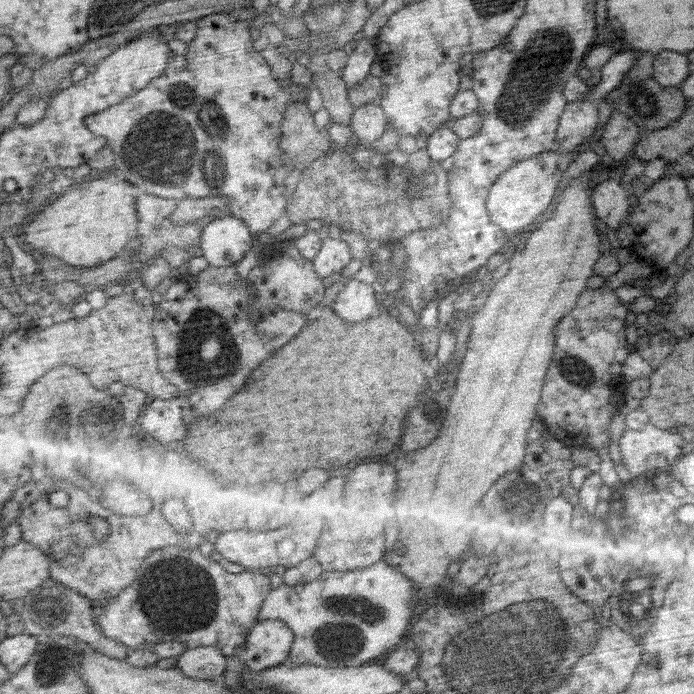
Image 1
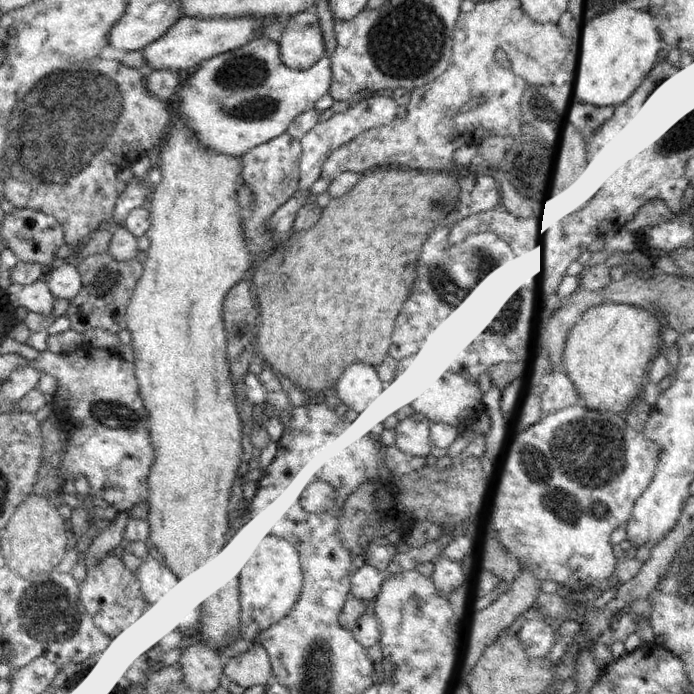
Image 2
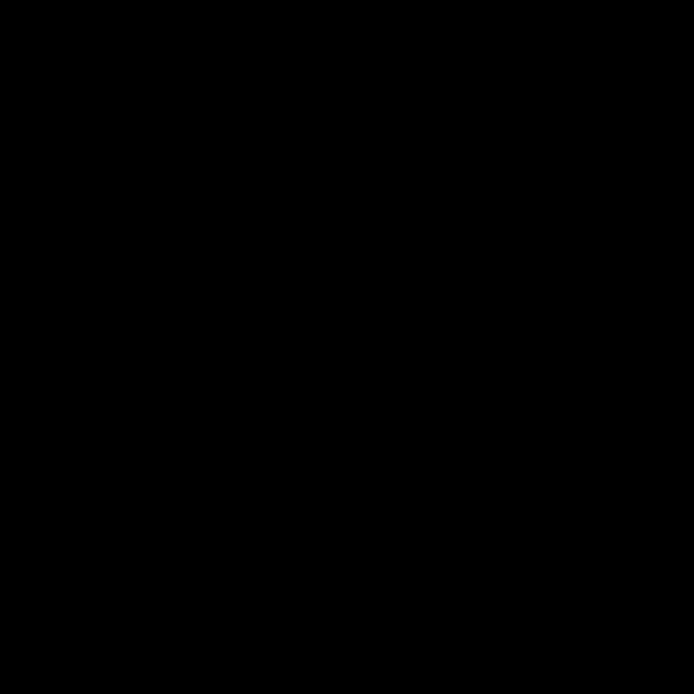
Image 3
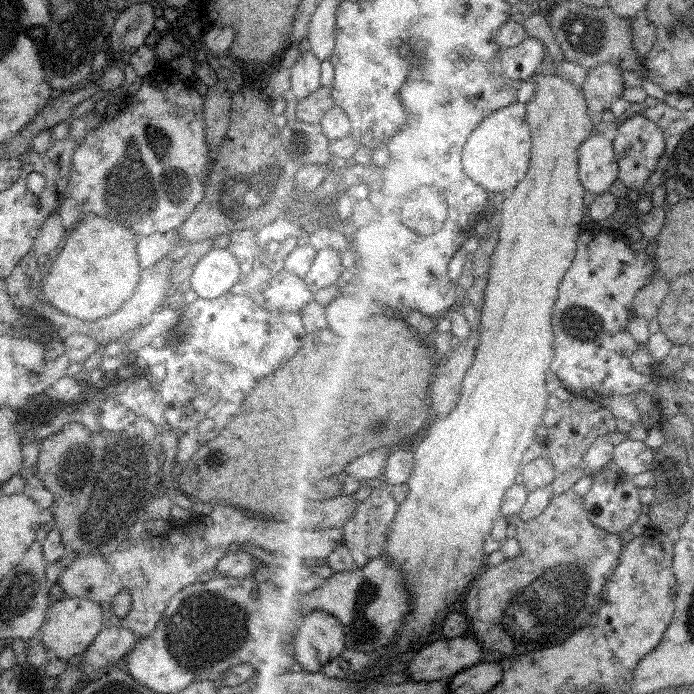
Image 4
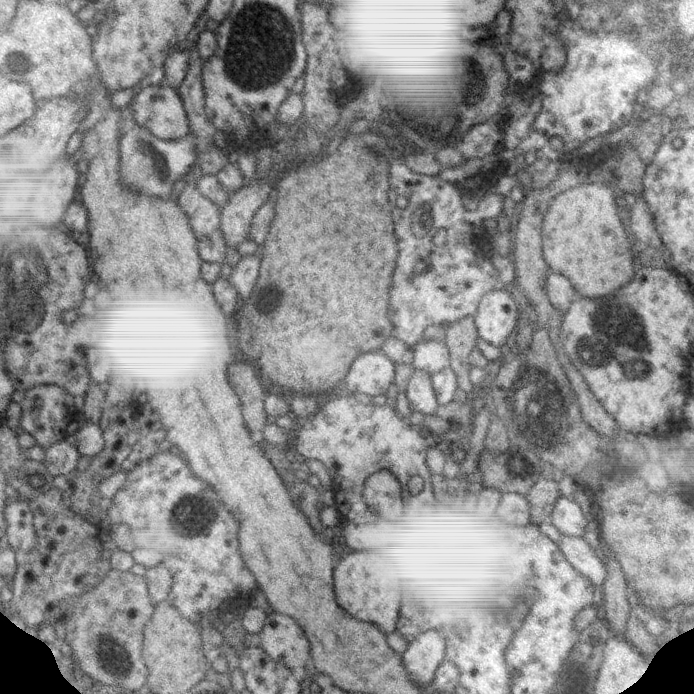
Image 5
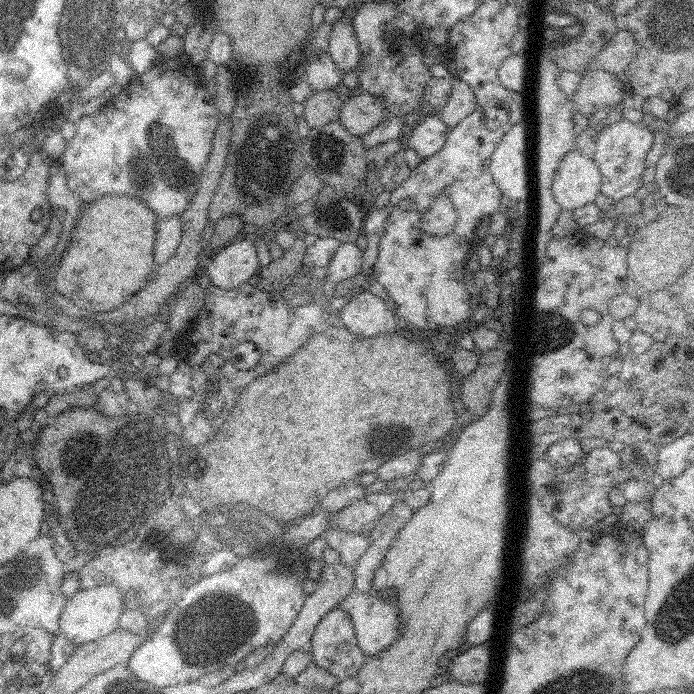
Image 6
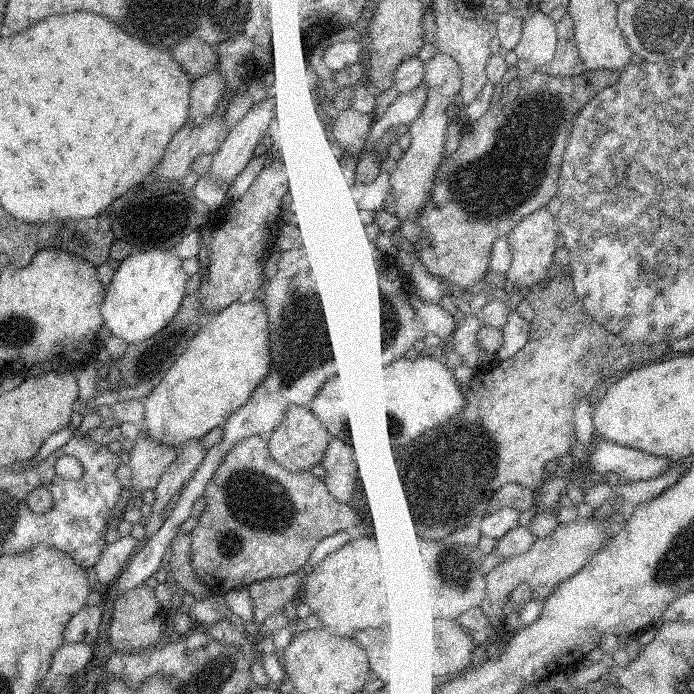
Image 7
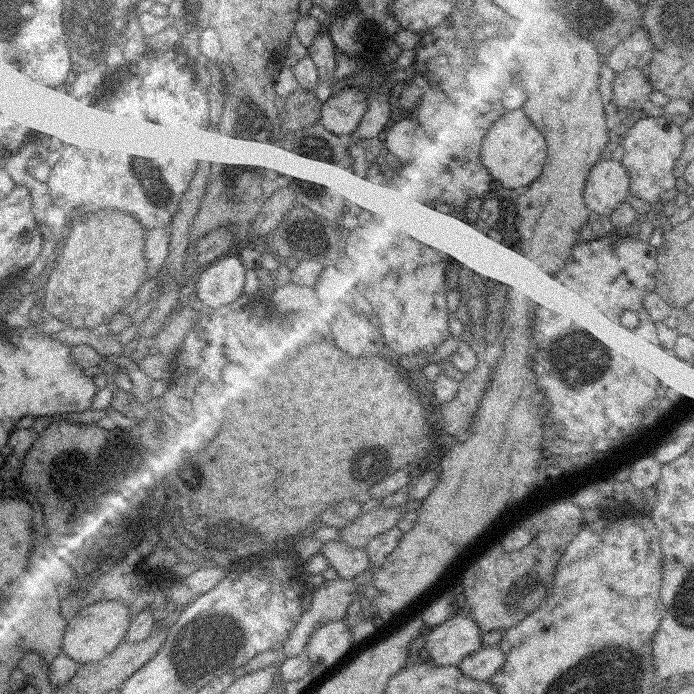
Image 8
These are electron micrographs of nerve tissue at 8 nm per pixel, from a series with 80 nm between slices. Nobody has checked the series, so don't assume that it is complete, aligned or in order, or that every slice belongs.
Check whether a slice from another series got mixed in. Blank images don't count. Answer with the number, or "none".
7

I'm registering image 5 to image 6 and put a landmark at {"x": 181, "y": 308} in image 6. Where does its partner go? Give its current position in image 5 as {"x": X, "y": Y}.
{"x": 501, "y": 255}

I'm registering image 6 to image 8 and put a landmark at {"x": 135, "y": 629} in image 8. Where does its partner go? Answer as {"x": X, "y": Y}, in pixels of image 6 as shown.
{"x": 138, "y": 609}

